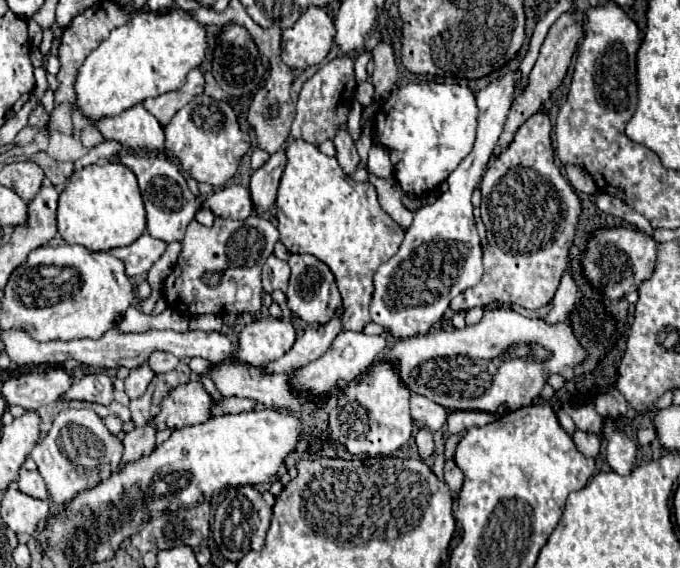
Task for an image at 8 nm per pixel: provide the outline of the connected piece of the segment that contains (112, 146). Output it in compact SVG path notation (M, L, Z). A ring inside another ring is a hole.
M115 140L101 142L101 144L97 144L95 148L91 148L89 154L85 154L83 158L79 158L79 160L75 162L75 170L81 170L81 168L85 168L85 166L89 166L89 164L99 164L99 162L103 162L105 158L109 158L111 154L119 152L121 148L123 148L123 146L121 146L119 142L115 142Z

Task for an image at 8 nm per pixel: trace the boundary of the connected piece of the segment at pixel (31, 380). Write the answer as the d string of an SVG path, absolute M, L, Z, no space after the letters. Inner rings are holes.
M55 368L47 372L9 378L1 386L1 394L7 404L17 404L25 410L39 410L43 404L57 402L69 390L69 386L69 374L61 368Z

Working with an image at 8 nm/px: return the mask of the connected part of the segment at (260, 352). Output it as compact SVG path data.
M259 318L247 324L239 334L237 360L251 366L265 366L281 358L295 344L295 328L287 320Z

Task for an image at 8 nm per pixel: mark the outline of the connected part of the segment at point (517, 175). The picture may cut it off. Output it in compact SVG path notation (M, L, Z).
M533 114L515 132L507 150L489 162L481 180L481 194L481 218L487 226L485 274L479 284L455 296L451 308L465 312L499 302L535 310L549 304L567 266L567 250L575 236L581 204L553 162L551 122L545 114Z

